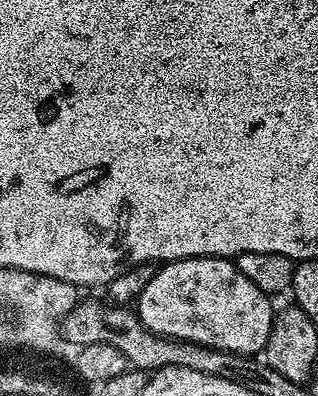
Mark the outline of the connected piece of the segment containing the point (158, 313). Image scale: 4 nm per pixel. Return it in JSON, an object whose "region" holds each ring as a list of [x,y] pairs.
{"region":[[[184,258],[183,260],[175,260],[174,262],[166,262],[158,265],[154,269],[151,280],[141,290],[135,303],[137,315],[141,317],[141,323],[151,332],[155,332],[164,338],[176,338],[178,342],[194,342],[200,346],[210,346],[213,350],[221,350],[225,354],[244,354],[246,356],[257,356],[262,353],[267,344],[267,340],[271,336],[271,328],[273,327],[273,319],[275,317],[275,306],[272,306],[270,295],[264,294],[259,288],[255,288],[255,284],[251,284],[251,280],[247,280],[247,276],[243,276],[243,272],[239,272],[236,261],[227,258]]]}

